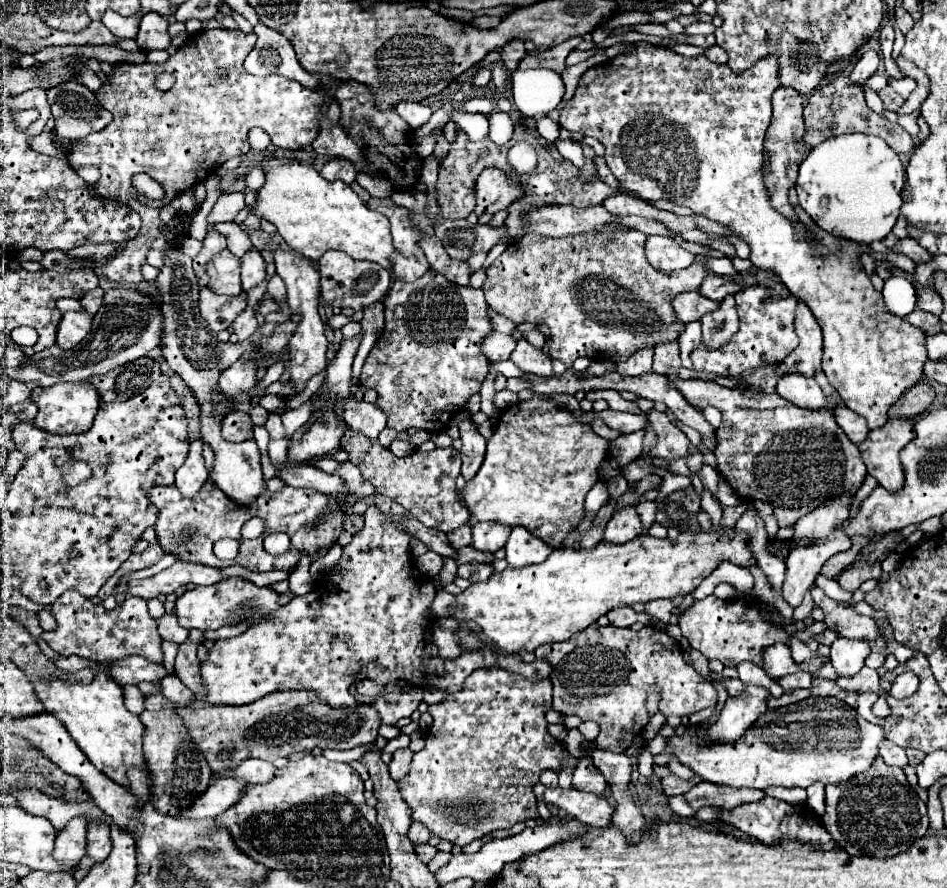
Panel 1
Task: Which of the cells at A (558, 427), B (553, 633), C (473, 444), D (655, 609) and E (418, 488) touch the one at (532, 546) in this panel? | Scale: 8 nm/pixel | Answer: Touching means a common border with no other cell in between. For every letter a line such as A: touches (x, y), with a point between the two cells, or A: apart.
A: touches (534, 535)
B: touches (531, 564)
C: apart
D: apart
E: apart

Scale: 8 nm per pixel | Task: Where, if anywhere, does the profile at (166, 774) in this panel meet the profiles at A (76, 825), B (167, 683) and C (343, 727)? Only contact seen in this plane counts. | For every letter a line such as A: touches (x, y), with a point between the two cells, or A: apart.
A: apart
B: touches (164, 695)
C: touches (194, 741)

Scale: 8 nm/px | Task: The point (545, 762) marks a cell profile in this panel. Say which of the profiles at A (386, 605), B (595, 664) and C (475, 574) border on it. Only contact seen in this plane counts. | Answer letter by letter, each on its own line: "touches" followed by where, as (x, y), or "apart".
A: touches (491, 666)
B: touches (551, 692)
C: apart

